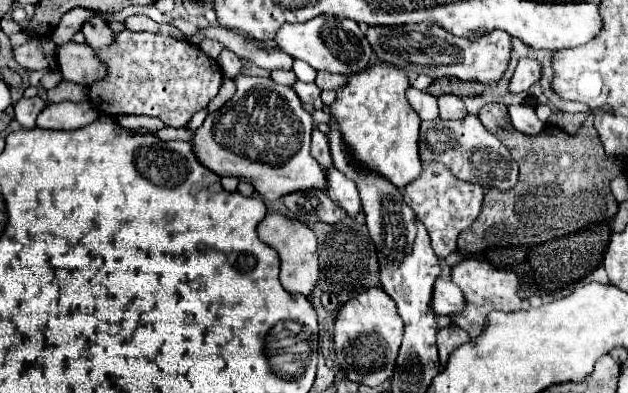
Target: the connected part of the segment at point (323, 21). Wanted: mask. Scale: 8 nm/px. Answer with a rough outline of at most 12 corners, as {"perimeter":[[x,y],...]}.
{"perimeter":[[337,16],[283,24],[279,50],[311,68],[363,72],[371,48],[361,26]]}

